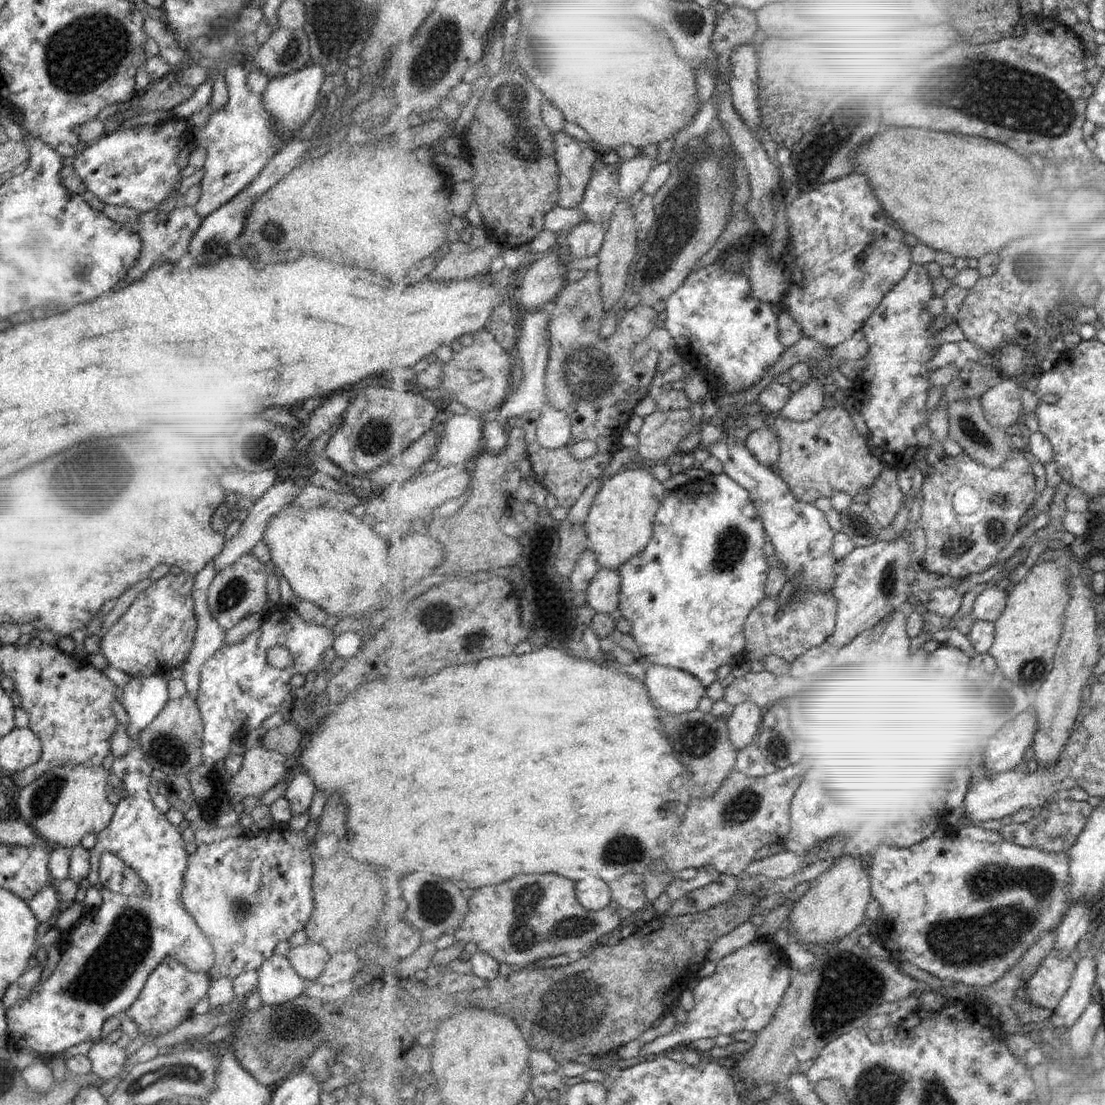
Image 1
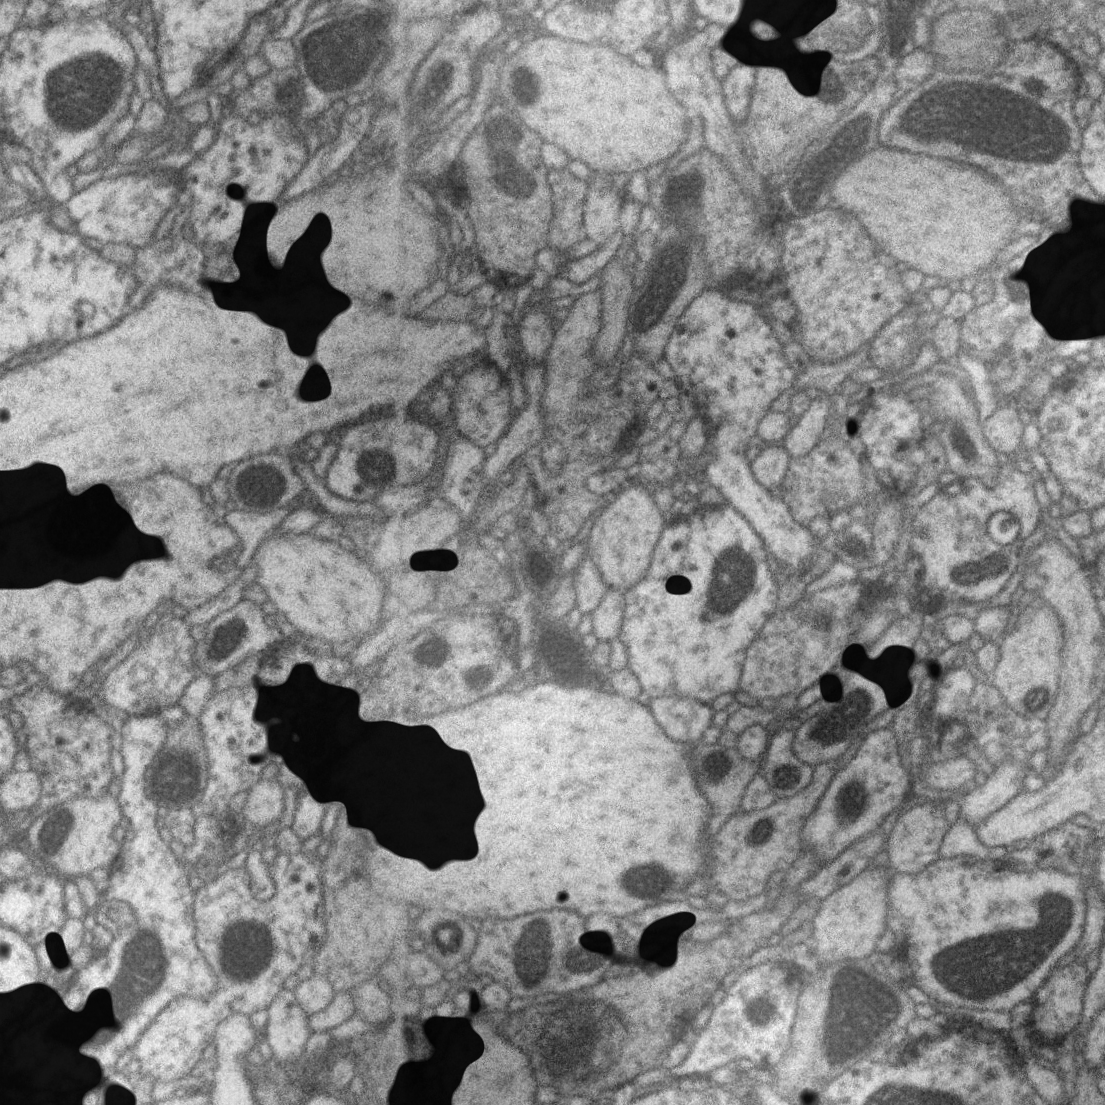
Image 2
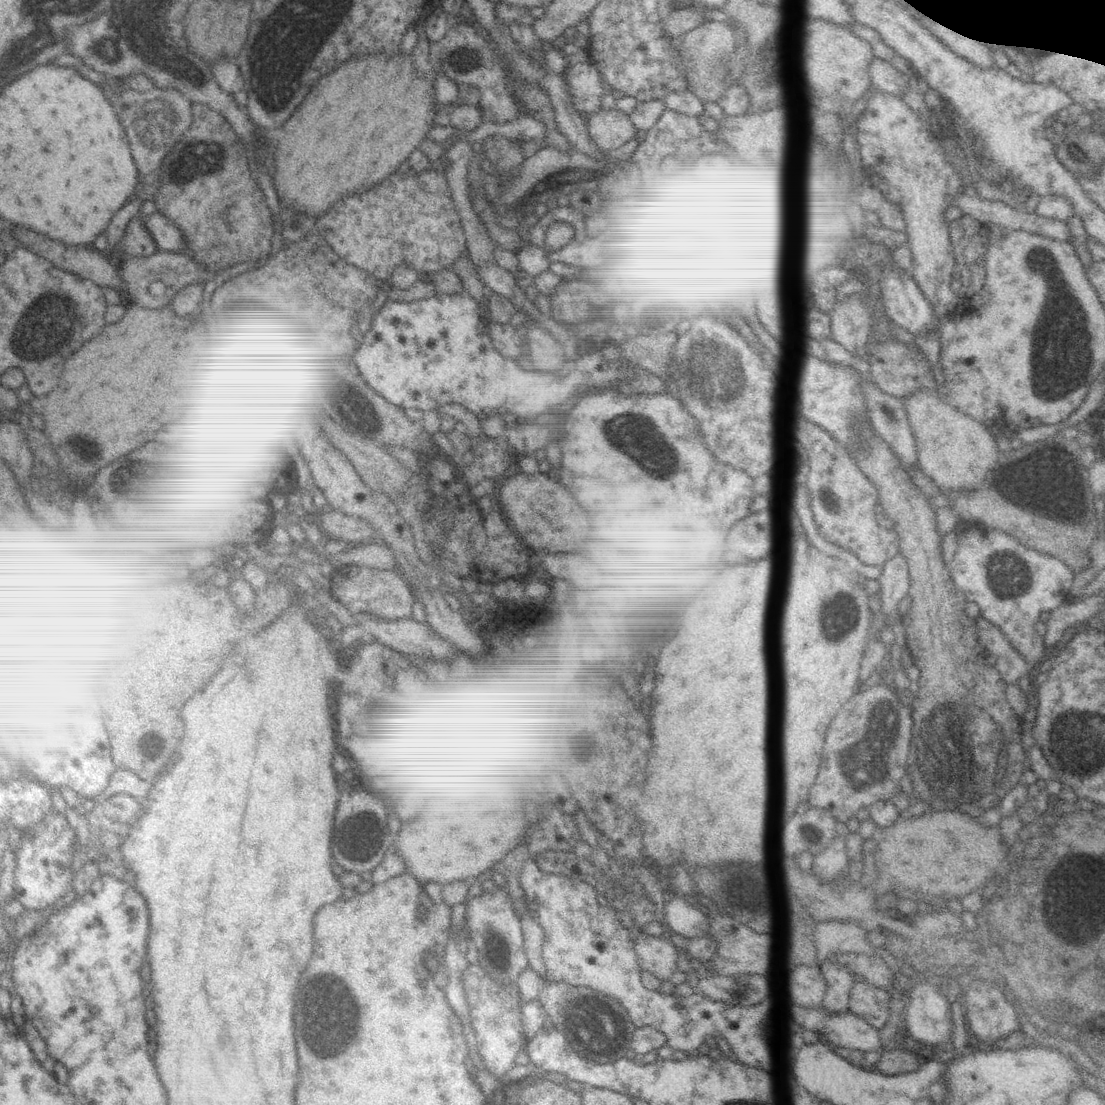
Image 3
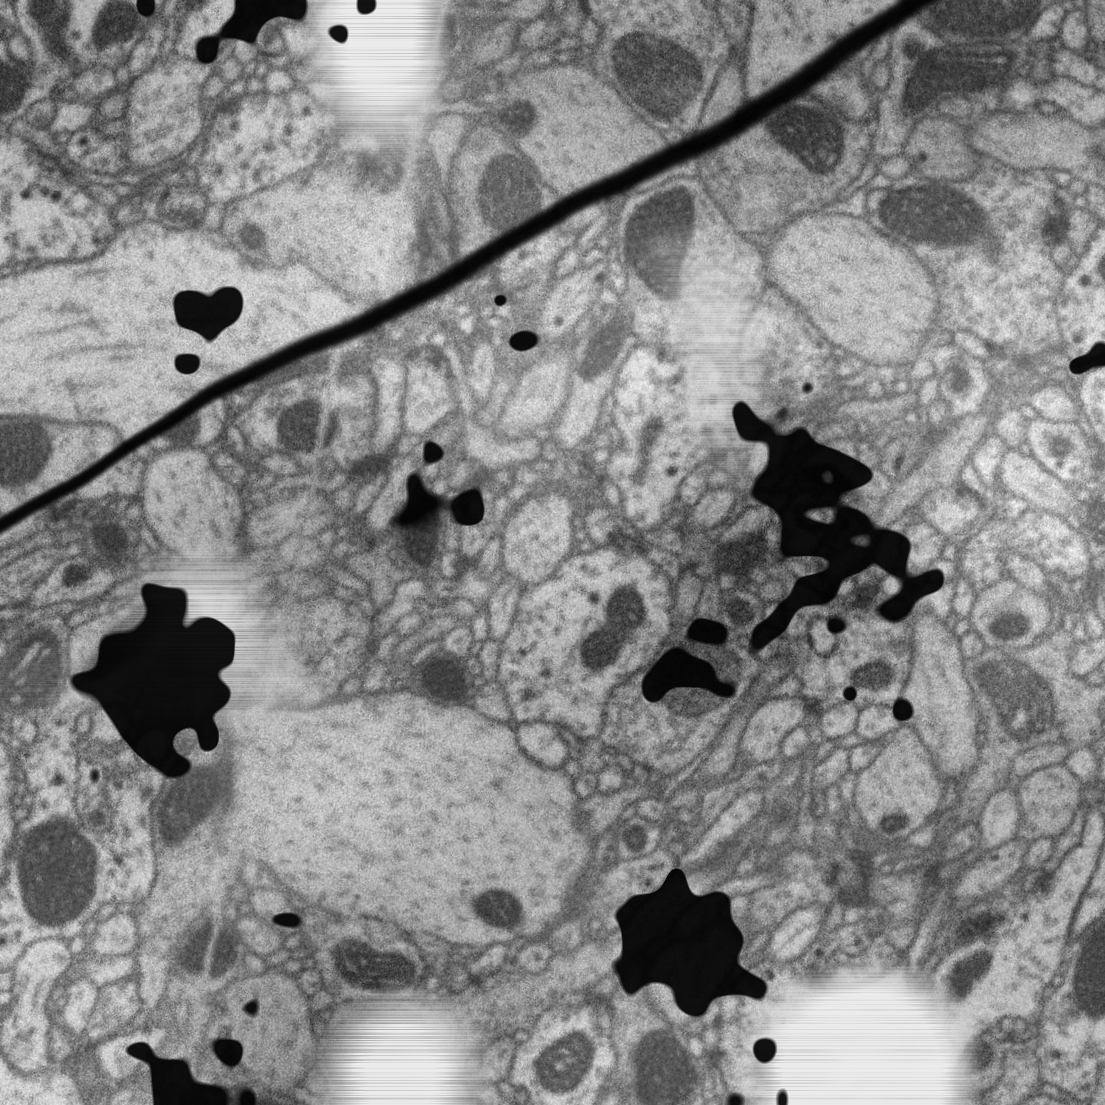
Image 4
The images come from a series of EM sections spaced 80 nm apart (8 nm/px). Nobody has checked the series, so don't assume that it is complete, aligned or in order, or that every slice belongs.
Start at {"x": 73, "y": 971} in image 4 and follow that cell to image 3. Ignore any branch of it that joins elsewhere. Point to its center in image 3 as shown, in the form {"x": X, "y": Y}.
{"x": 839, "y": 983}

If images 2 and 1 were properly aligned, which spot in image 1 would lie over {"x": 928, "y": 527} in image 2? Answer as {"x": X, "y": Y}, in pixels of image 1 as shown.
{"x": 925, "y": 500}

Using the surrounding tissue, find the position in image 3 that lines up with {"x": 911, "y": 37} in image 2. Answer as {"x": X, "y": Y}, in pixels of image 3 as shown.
{"x": 197, "y": 60}

